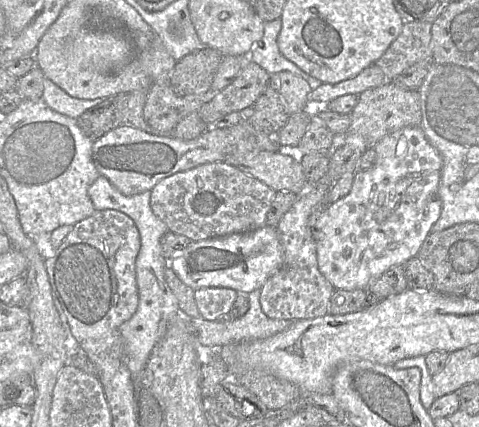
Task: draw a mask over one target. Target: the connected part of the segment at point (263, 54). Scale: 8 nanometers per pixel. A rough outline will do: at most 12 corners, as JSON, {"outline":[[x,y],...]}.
{"outline":[[281,18],[265,22],[246,60],[270,75],[289,71],[312,89],[322,82],[279,50]]}

